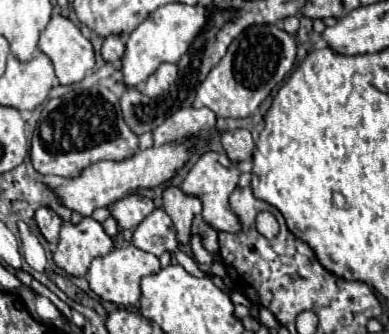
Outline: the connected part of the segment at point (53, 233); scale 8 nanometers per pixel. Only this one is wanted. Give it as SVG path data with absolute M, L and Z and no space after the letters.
M40 208L34 214L34 220L36 220L42 236L46 238L46 242L56 244L58 242L58 232L60 232L60 226L62 226L62 220L52 210L48 210L48 208Z

